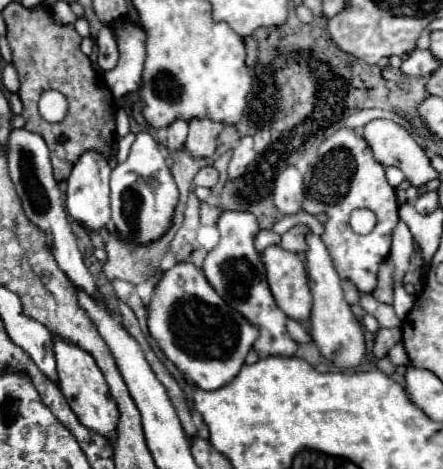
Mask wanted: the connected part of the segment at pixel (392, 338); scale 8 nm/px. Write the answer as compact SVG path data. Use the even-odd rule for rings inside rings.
M389 328L389 330L379 330L377 336L375 336L375 356L381 358L387 354L387 350L397 344L397 342L402 341L402 330L401 328Z

